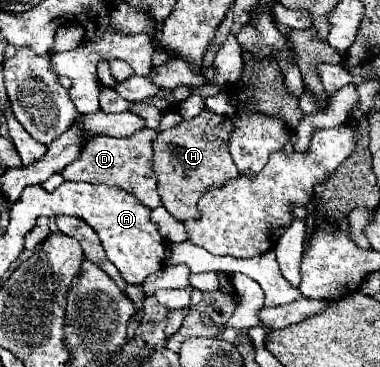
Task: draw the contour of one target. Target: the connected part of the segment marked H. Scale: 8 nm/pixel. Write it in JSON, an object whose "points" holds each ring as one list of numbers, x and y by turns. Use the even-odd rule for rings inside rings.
{"points":[[202,109,192,121,182,121,174,129,160,131,154,141,154,173,158,177,158,191,166,211,180,223,198,219,198,199,208,187,222,187,236,179,238,171,228,151,228,137,232,133,230,117]]}

